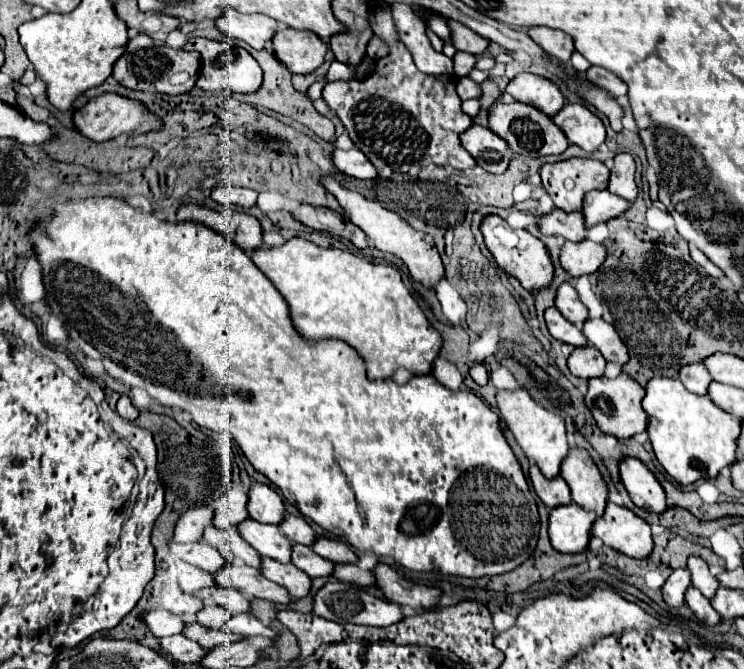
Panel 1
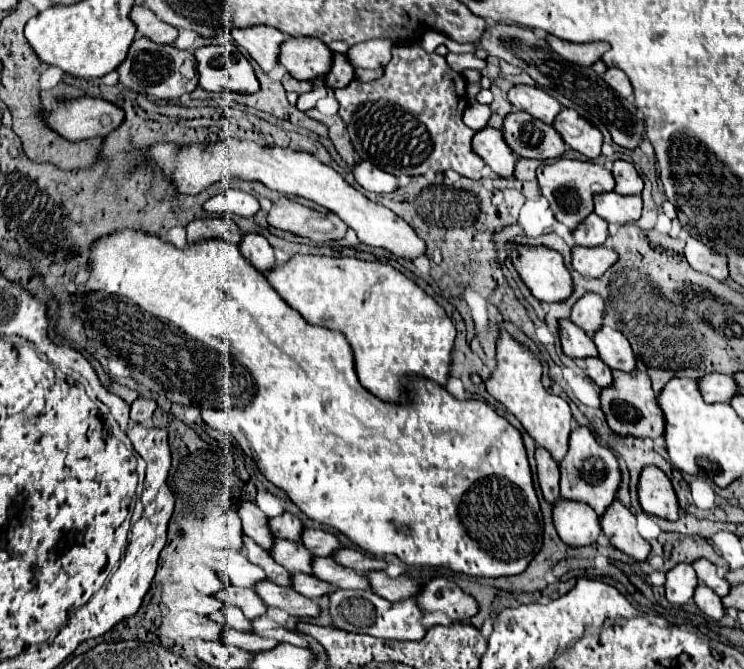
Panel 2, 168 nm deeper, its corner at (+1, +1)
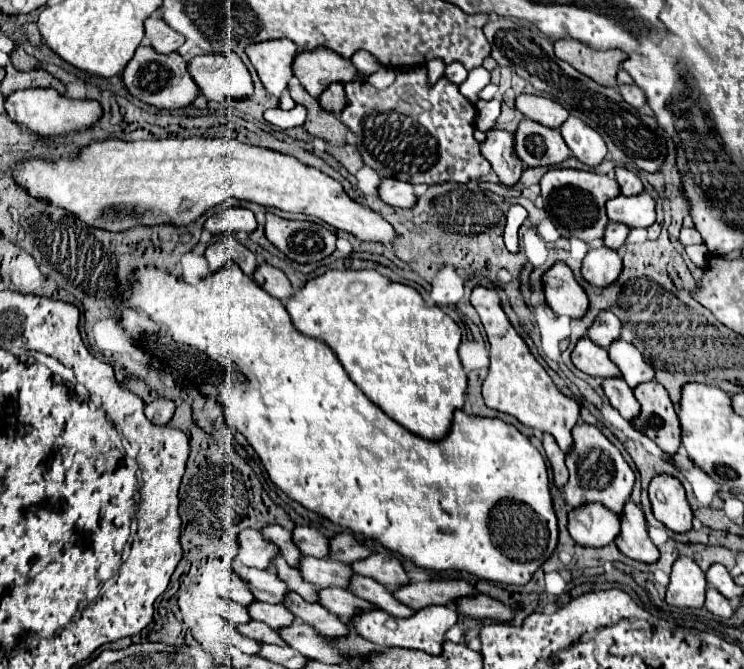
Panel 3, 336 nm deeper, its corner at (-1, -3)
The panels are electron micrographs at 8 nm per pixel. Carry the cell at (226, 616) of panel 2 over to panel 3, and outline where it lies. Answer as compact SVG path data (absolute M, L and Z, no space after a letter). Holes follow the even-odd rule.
M248 621L248 623L242 623L242 625L236 625L236 629L244 635L244 637L250 637L254 641L260 641L260 643L274 643L274 645L282 645L284 647L284 641L278 637L278 633L268 627L266 623L260 623L260 621Z

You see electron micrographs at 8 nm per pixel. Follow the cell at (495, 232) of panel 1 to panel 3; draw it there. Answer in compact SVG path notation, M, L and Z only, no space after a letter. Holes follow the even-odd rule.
M558 261L542 275L542 289L548 307L556 315L566 315L572 319L584 317L588 309L588 297L566 263Z

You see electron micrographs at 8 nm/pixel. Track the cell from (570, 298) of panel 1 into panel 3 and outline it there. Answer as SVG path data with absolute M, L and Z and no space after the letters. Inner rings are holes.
M604 309L604 311L598 313L596 321L588 327L588 337L596 345L600 345L600 347L606 349L614 339L618 339L620 327L622 327L620 319L610 309Z

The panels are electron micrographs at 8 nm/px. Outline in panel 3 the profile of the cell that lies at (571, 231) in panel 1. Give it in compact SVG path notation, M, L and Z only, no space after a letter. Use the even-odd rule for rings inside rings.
M610 221L610 223L606 225L606 233L604 233L602 243L604 243L606 247L610 247L610 249L618 249L618 247L624 245L626 235L628 235L628 227L626 227L626 225Z

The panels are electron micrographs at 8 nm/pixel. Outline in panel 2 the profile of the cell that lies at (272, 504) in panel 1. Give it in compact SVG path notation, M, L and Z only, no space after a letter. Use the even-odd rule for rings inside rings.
M284 513L284 515L280 515L280 517L270 519L270 527L272 527L274 537L278 537L278 539L288 539L288 541L300 541L302 531L304 531L302 521L300 521L298 517L290 515L290 513Z

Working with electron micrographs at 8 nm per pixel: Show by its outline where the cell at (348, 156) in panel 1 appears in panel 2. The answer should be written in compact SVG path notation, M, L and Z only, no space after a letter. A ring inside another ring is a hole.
M358 163L354 165L354 177L356 181L366 189L366 191L374 191L374 193L392 193L398 189L398 179L378 167L374 167L372 163Z

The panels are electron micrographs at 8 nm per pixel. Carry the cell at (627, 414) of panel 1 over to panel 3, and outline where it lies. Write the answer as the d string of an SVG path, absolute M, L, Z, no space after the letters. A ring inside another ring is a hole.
M656 381L640 383L634 387L634 397L638 399L642 411L632 419L632 427L642 435L650 437L662 451L676 453L680 447L680 427L674 405Z

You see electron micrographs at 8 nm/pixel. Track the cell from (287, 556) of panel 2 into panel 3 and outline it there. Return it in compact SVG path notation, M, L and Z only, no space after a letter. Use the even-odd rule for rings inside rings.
M306 555L300 557L298 571L306 581L310 581L318 589L348 587L348 579L352 575L350 565L332 561L328 557L318 559L318 557L306 557Z

